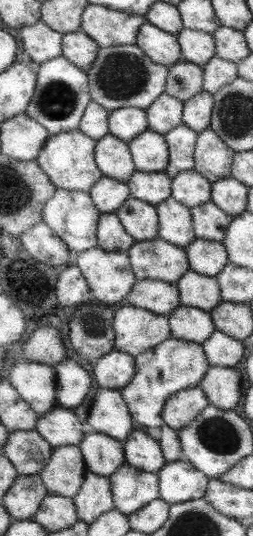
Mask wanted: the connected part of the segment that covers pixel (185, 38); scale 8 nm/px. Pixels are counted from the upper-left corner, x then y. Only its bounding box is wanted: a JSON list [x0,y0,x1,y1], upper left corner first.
[176,28,216,67]

